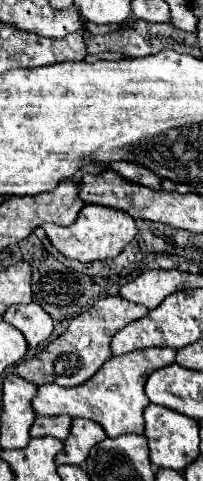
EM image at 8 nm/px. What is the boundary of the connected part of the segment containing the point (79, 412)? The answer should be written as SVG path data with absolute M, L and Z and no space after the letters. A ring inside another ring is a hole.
M148 348L140 352L130 352L122 356L112 356L108 364L104 364L96 376L78 384L74 388L62 388L58 384L42 384L38 386L38 394L32 398L32 408L38 416L60 416L66 414L70 418L88 418L94 420L104 428L110 438L122 434L142 434L144 432L144 418L142 412L150 404L148 396L144 394L144 384L148 376L172 364L176 356L174 348Z

